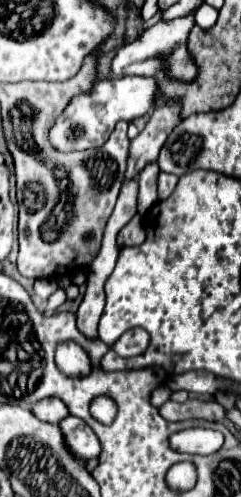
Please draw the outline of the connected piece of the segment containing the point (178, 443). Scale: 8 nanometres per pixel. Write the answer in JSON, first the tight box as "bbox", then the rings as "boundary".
{"bbox":[170,428,224,454],"boundary":[[[188,428],[170,436],[170,446],[188,454],[214,454],[224,442],[224,436],[208,428]]]}

